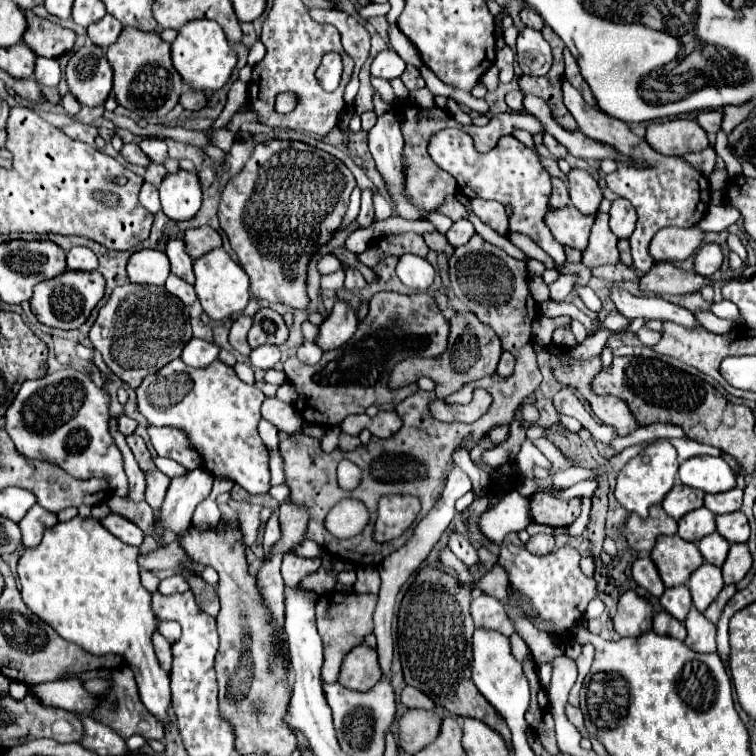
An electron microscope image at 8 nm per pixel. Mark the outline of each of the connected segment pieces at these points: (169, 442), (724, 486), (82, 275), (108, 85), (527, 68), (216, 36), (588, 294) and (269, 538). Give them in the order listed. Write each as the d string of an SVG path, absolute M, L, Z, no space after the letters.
M148 428L150 440L156 448L158 456L164 458L172 458L176 462L180 462L182 466L186 466L186 470L194 470L198 468L198 462L202 462L202 458L198 458L198 452L194 450L194 446L190 446L190 438L186 438L186 434L182 434L182 430L178 428Z
M694 456L680 464L678 478L682 484L690 488L698 488L704 492L726 492L736 486L736 476L730 466L722 458L714 456Z
M98 270L94 272L64 272L58 274L52 280L44 280L34 288L34 294L30 298L30 306L32 312L36 314L36 318L52 328L62 328L62 330L74 330L80 328L90 312L94 310L94 306L100 302L100 298L104 296L104 278Z
M86 42L66 66L70 92L84 106L100 106L112 90L112 66L100 46Z
M524 28L518 34L516 44L516 62L520 64L524 74L530 76L546 76L552 66L552 52L548 42L542 38L538 30Z
M192 20L178 30L178 38L172 44L172 62L184 82L190 82L196 90L220 90L238 62L238 56L224 36L224 30L214 20Z
M576 286L576 292L578 292L578 296L582 298L582 302L592 310L592 312L600 312L602 310L602 302L600 302L600 298L588 288L588 286Z
M276 514L270 516L270 520L266 522L266 530L264 530L264 554L270 554L270 550L274 550L274 542L278 542L280 538L280 528L278 528L278 518Z

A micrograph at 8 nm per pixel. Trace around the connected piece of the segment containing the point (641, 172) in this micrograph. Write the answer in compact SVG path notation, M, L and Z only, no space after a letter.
M564 78L562 82L562 92L564 92L564 104L570 110L570 114L576 118L578 122L578 130L596 142L608 144L612 146L618 154L626 154L628 158L632 158L632 162L636 164L626 164L626 162L618 162L616 172L606 176L606 184L608 188L618 194L620 198L630 200L630 204L634 204L638 220L636 220L636 230L634 234L628 238L630 246L632 246L632 256L634 256L634 266L640 272L648 272L654 266L654 258L648 252L650 240L654 238L654 234L664 228L664 226L680 226L680 228L688 228L694 226L702 220L702 216L706 214L708 208L708 200L706 196L710 194L710 188L706 186L704 180L704 194L700 192L700 180L702 174L698 170L694 170L694 166L690 166L684 158L678 156L662 156L656 150L650 148L650 144L644 138L638 138L626 122L612 118L592 106L588 106L582 98L582 94Z

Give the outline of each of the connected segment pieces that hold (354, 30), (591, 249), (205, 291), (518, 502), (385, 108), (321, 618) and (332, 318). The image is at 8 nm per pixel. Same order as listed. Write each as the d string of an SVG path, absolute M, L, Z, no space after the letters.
M312 8L310 16L321 24L331 24L335 26L340 35L344 52L358 62L358 72L364 60L368 58L370 52L370 36L366 28L360 24L353 16L340 10L320 10Z
M604 212L596 214L596 222L592 226L592 232L590 232L588 250L582 252L582 264L588 268L616 264L620 261L619 250L616 247L618 238L610 232L608 218L610 216Z
M216 248L216 250L210 250L208 254L204 254L202 258L194 260L194 274L196 274L196 296L204 308L204 312L214 318L214 320L222 320L226 316L232 316L232 314L240 314L246 304L248 304L248 286L250 286L250 280L248 280L248 274L228 256L228 252L224 248Z
M516 490L506 492L500 504L492 506L480 518L480 530L496 544L504 540L510 530L524 530L530 524L530 504L528 498Z
M378 92L372 94L372 102L374 102L374 112L378 116L378 122L376 126L368 132L368 144L370 144L370 152L372 152L372 158L376 162L376 168L380 172L380 176L384 178L384 184L386 184L386 190L388 190L388 196L396 208L396 214L400 218L406 218L406 220L428 220L436 226L438 232L446 232L450 226L452 226L452 220L440 212L422 212L418 210L406 196L404 192L404 138L402 138L402 132L400 132L400 126L398 126L398 114L394 112L394 108L390 104L386 104Z
M340 594L340 604L332 600L332 596L322 596L316 602L316 622L318 622L318 634L324 642L324 666L322 666L322 678L324 682L332 684L338 680L338 672L342 666L344 656L358 644L364 642L368 634L372 634L372 614L376 608L378 598L374 594Z
M336 302L332 314L322 322L314 342L322 352L336 350L354 336L356 326L358 326L358 318L352 312L352 308L346 302Z

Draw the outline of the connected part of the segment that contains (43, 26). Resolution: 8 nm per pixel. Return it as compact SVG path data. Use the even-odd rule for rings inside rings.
M26 10L28 30L24 32L24 42L36 52L36 56L58 58L72 50L76 34L70 28L62 28L46 18L36 16L32 10Z

